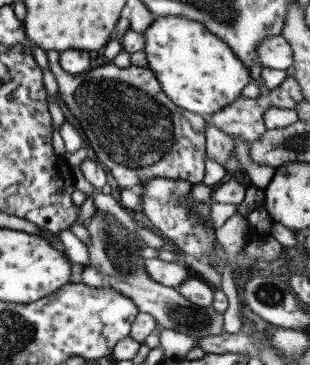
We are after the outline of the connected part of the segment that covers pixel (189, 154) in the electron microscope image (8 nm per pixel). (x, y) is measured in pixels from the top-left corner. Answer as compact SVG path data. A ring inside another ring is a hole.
M45 51L49 69L58 83L58 96L75 117L81 133L94 147L97 161L107 170L116 190L143 187L153 178L201 184L206 175L205 116L179 107L165 95L159 80L149 68L121 68L106 63L88 72L71 74L59 63L59 52Z

